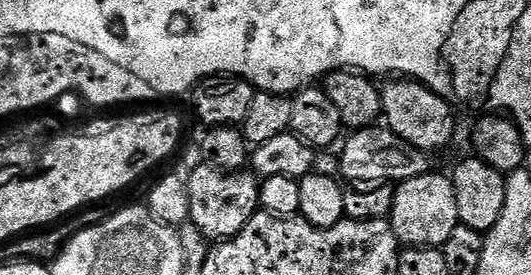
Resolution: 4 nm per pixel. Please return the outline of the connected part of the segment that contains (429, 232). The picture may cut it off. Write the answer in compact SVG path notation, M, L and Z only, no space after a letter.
M429 170L421 176L397 183L394 188L394 206L390 223L401 245L410 248L443 249L446 238L454 234L460 223L458 198L447 175Z

